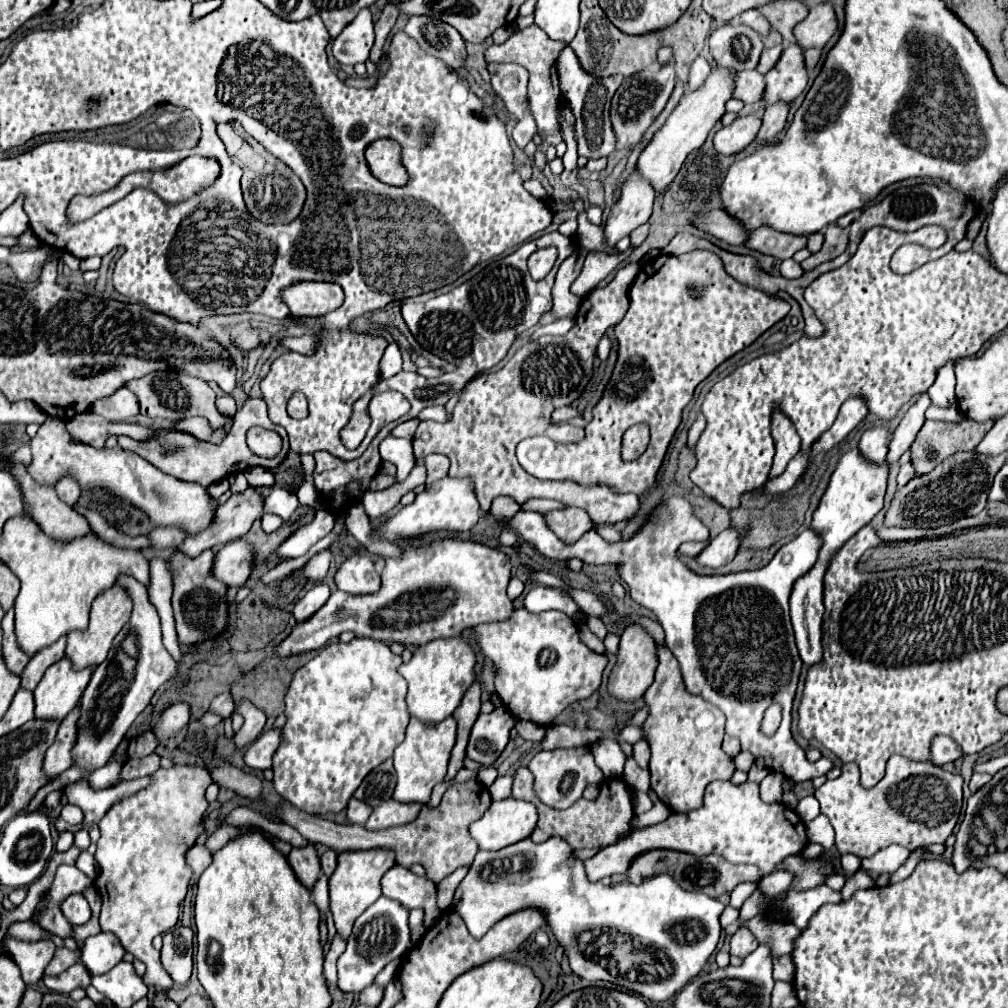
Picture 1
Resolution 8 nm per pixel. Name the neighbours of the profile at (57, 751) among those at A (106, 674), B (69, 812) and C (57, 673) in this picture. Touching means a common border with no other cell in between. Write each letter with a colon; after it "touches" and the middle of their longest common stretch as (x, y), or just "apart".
A: touches (76, 734)
B: apart
C: touches (70, 711)

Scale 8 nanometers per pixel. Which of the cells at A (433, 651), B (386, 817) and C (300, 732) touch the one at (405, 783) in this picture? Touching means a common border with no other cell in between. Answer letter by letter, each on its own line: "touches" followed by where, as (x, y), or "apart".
A: touches (429, 722)
B: touches (405, 802)
C: touches (403, 738)

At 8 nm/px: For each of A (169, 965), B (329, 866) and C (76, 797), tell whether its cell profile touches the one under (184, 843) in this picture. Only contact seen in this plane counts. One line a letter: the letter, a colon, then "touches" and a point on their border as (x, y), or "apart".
A: touches (165, 969)
B: apart
C: touches (124, 797)

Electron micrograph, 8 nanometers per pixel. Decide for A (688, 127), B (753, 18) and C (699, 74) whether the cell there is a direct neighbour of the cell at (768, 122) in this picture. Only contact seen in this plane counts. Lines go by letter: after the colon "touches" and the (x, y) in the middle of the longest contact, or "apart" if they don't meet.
A: apart
B: apart
C: apart

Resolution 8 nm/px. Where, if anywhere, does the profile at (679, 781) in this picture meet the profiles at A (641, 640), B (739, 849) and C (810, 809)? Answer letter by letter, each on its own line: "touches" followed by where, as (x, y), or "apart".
A: touches (655, 670)
B: touches (703, 797)
C: apart

